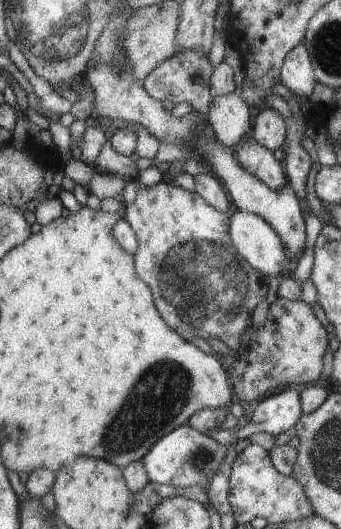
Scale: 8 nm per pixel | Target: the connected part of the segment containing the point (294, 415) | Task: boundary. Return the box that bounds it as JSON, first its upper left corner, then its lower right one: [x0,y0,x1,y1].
[219,388,302,446]

